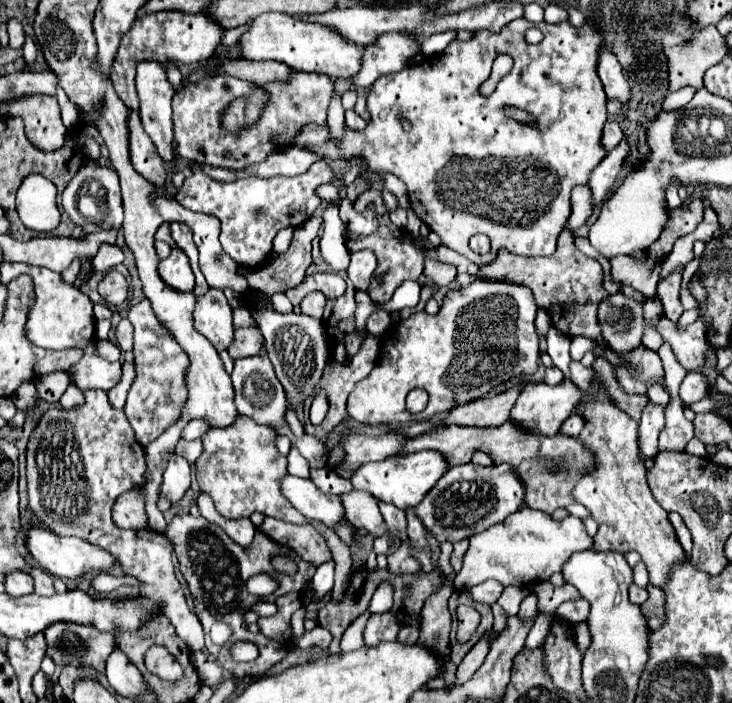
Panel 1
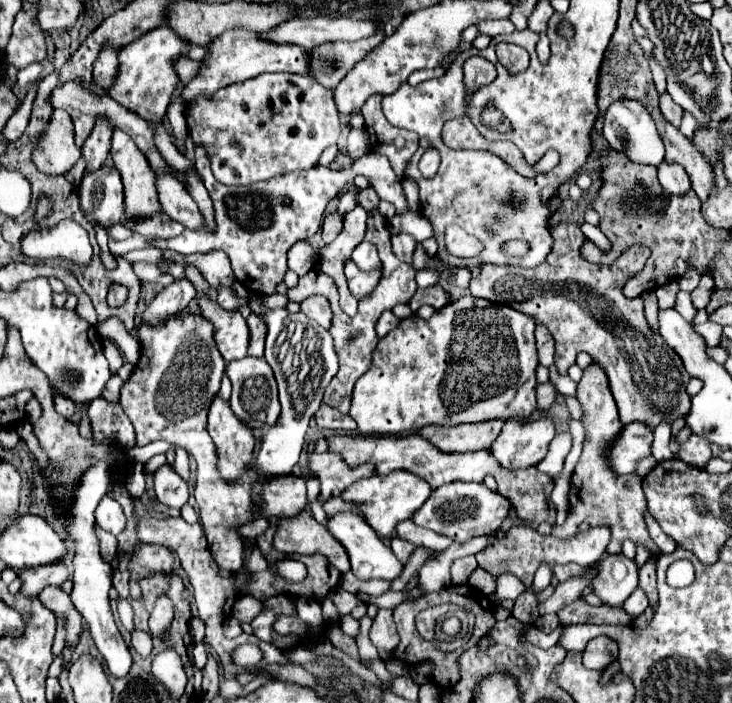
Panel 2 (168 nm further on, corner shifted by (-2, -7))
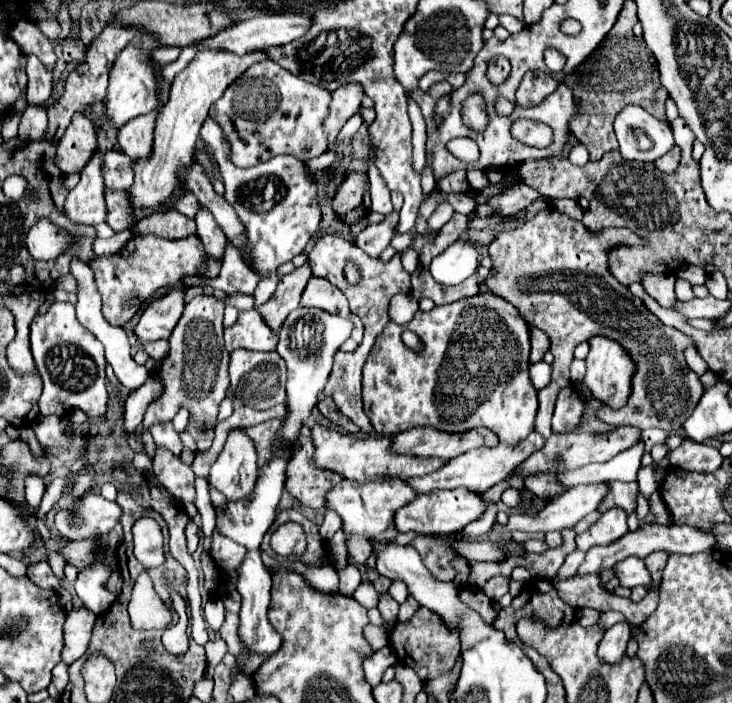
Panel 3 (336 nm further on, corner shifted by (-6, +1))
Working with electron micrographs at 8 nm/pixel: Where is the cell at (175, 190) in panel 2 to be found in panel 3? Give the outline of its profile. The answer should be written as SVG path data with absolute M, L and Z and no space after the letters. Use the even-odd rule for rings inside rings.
M200 207L194 215L196 221L196 235L202 239L202 243L206 245L206 251L216 257L222 259L224 253L224 243L226 243L226 235L222 233L222 229L218 227L218 223L214 221L212 213L206 207Z

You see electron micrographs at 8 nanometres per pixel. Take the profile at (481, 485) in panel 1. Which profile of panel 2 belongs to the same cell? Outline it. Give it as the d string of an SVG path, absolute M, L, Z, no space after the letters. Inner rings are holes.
M456 481L456 483L434 489L434 493L430 495L430 501L426 501L426 505L422 505L422 509L418 509L418 513L414 513L412 521L418 527L430 529L438 535L446 535L458 543L464 543L472 537L490 535L490 533L498 531L502 521L508 515L508 509L510 509L510 503L502 495L492 493L484 483Z

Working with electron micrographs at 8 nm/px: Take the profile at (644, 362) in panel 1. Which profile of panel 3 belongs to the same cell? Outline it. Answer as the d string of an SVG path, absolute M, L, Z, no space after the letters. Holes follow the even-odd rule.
M548 207L548 209L542 209L532 221L526 221L524 225L520 225L512 231L500 231L488 247L494 273L488 279L484 279L482 285L488 291L492 291L494 295L500 295L508 303L512 303L532 327L542 329L552 339L550 351L554 355L554 363L552 363L554 371L552 371L550 383L538 391L540 407L538 407L536 427L534 427L544 439L550 437L550 433L552 433L550 419L554 413L556 397L562 389L566 389L566 385L570 385L568 371L570 371L570 361L574 357L574 349L578 343L588 341L596 335L618 341L622 345L622 349L628 351L628 355L634 359L636 369L638 369L632 377L632 393L630 393L628 403L618 411L606 409L606 407L600 407L596 411L598 419L602 419L604 423L608 423L608 425L634 425L638 429L658 427L658 429L672 433L672 431L682 427L682 423L686 421L686 417L690 417L690 413L694 411L694 405L702 397L704 387L700 385L700 377L688 367L686 357L684 357L684 349L688 345L694 345L694 341L688 339L684 333L662 325L646 309L646 305L642 305L642 299L634 297L630 293L630 289L626 285L618 283L616 277L608 271L608 251L612 251L612 247L620 245L620 241L624 241L624 245L634 245L634 247L640 245L640 237L630 229L610 227L610 229L602 229L600 233L594 233L594 231L586 229L582 221L574 221L568 215L560 213L558 209Z

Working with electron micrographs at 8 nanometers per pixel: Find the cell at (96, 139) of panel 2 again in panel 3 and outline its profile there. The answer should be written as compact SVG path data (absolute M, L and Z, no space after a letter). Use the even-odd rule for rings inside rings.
M94 153L80 173L80 183L66 199L66 215L76 223L98 225L106 221L106 199L102 179L102 155Z

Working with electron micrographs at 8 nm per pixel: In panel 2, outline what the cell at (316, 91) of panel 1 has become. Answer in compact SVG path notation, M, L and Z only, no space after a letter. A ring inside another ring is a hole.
M262 73L242 83L234 83L214 93L212 99L196 101L186 111L188 133L194 143L206 147L216 179L224 185L252 185L280 173L312 169L318 165L322 151L334 145L340 135L340 117L332 91L322 87L310 75L294 73Z

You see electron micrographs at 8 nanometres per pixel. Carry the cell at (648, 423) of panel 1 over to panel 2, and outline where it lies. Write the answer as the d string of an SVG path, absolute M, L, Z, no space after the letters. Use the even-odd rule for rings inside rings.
M630 423L618 433L618 441L610 445L610 469L614 473L632 473L636 463L650 457L652 429L642 423Z

